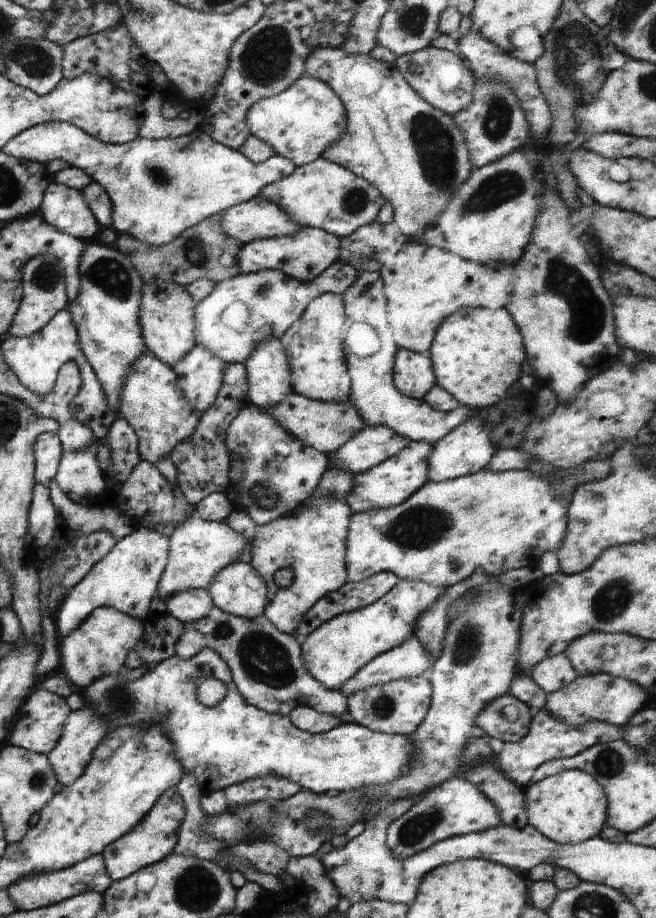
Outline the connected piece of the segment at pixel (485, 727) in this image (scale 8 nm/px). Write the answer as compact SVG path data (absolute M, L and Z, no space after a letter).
M502 694L494 698L476 718L479 732L504 743L522 740L530 730L530 707L514 696Z

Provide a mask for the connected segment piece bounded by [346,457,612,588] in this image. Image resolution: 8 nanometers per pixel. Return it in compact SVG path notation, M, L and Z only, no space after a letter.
M604 458L604 460L590 460L581 466L574 466L568 470L543 471L534 474L532 470L508 470L507 472L488 472L482 470L476 474L462 476L455 480L444 480L439 482L428 481L420 490L412 494L405 502L399 506L391 507L390 509L378 509L364 513L354 513L351 518L351 524L348 532L347 540L347 582L360 582L363 579L369 578L380 572L390 572L399 580L407 579L410 581L422 581L430 586L442 586L449 588L454 584L460 583L468 579L473 570L482 569L487 575L496 575L496 572L504 573L508 570L520 569L532 564L532 560L540 560L546 552L556 552L566 536L567 530L567 507L564 506L562 494L560 494L560 484L570 484L572 488L579 484L588 482L598 482L608 478L612 474L612 458Z

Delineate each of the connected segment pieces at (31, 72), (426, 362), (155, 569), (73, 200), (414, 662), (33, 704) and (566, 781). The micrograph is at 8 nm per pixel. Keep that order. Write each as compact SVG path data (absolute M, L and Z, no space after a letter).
M46 37L11 39L4 42L1 53L4 55L4 64L6 64L4 78L16 83L16 86L34 91L36 95L51 93L64 77L62 48L58 43L51 42Z
M399 349L393 368L394 385L407 398L424 399L437 385L428 354Z
M137 527L121 540L99 562L96 562L90 572L70 589L62 600L55 617L57 632L60 636L68 636L70 632L79 629L91 614L100 607L108 607L144 621L150 615L150 604L155 592L159 589L164 570L167 567L170 554L171 539L166 534L148 527Z
M54 180L48 184L48 198L44 198L44 210L40 206L38 214L54 230L86 242L95 241L101 230L82 192Z
M410 636L402 644L376 656L358 674L340 688L348 697L376 684L423 676L432 668L436 658L422 646L417 637Z
M38 687L33 690L28 701L24 702L19 721L14 726L11 738L8 738L8 744L47 756L59 745L60 738L63 737L62 730L66 729L64 722L67 722L69 717L70 708L64 698Z
M564 770L531 783L525 791L525 808L529 825L556 843L577 844L599 837L607 822L608 802L602 786L582 770Z

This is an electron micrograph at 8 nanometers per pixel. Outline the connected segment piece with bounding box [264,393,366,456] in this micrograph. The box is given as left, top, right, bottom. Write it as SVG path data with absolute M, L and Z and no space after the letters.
M293 393L288 398L284 398L280 404L264 408L264 412L268 412L286 432L294 434L306 446L310 446L326 456L339 450L352 436L366 427L354 404L349 400L346 402L318 402Z

